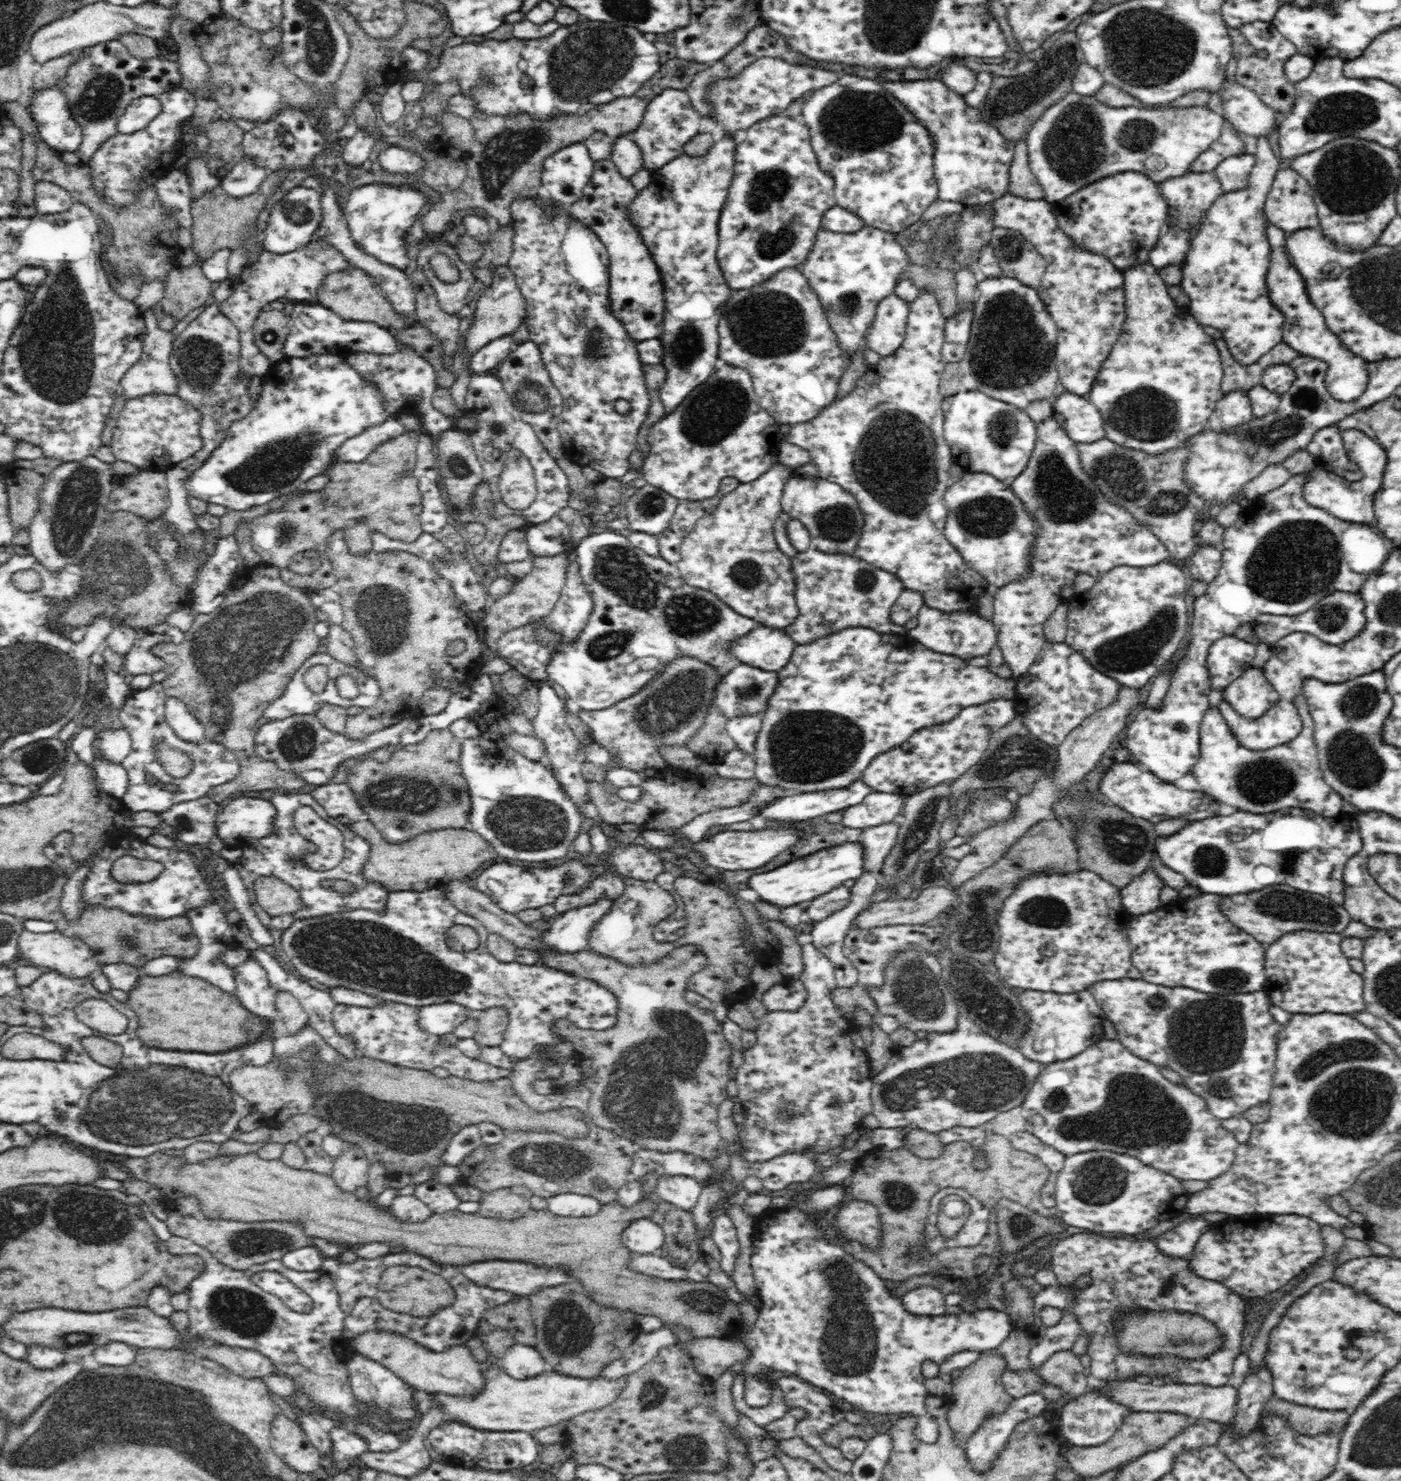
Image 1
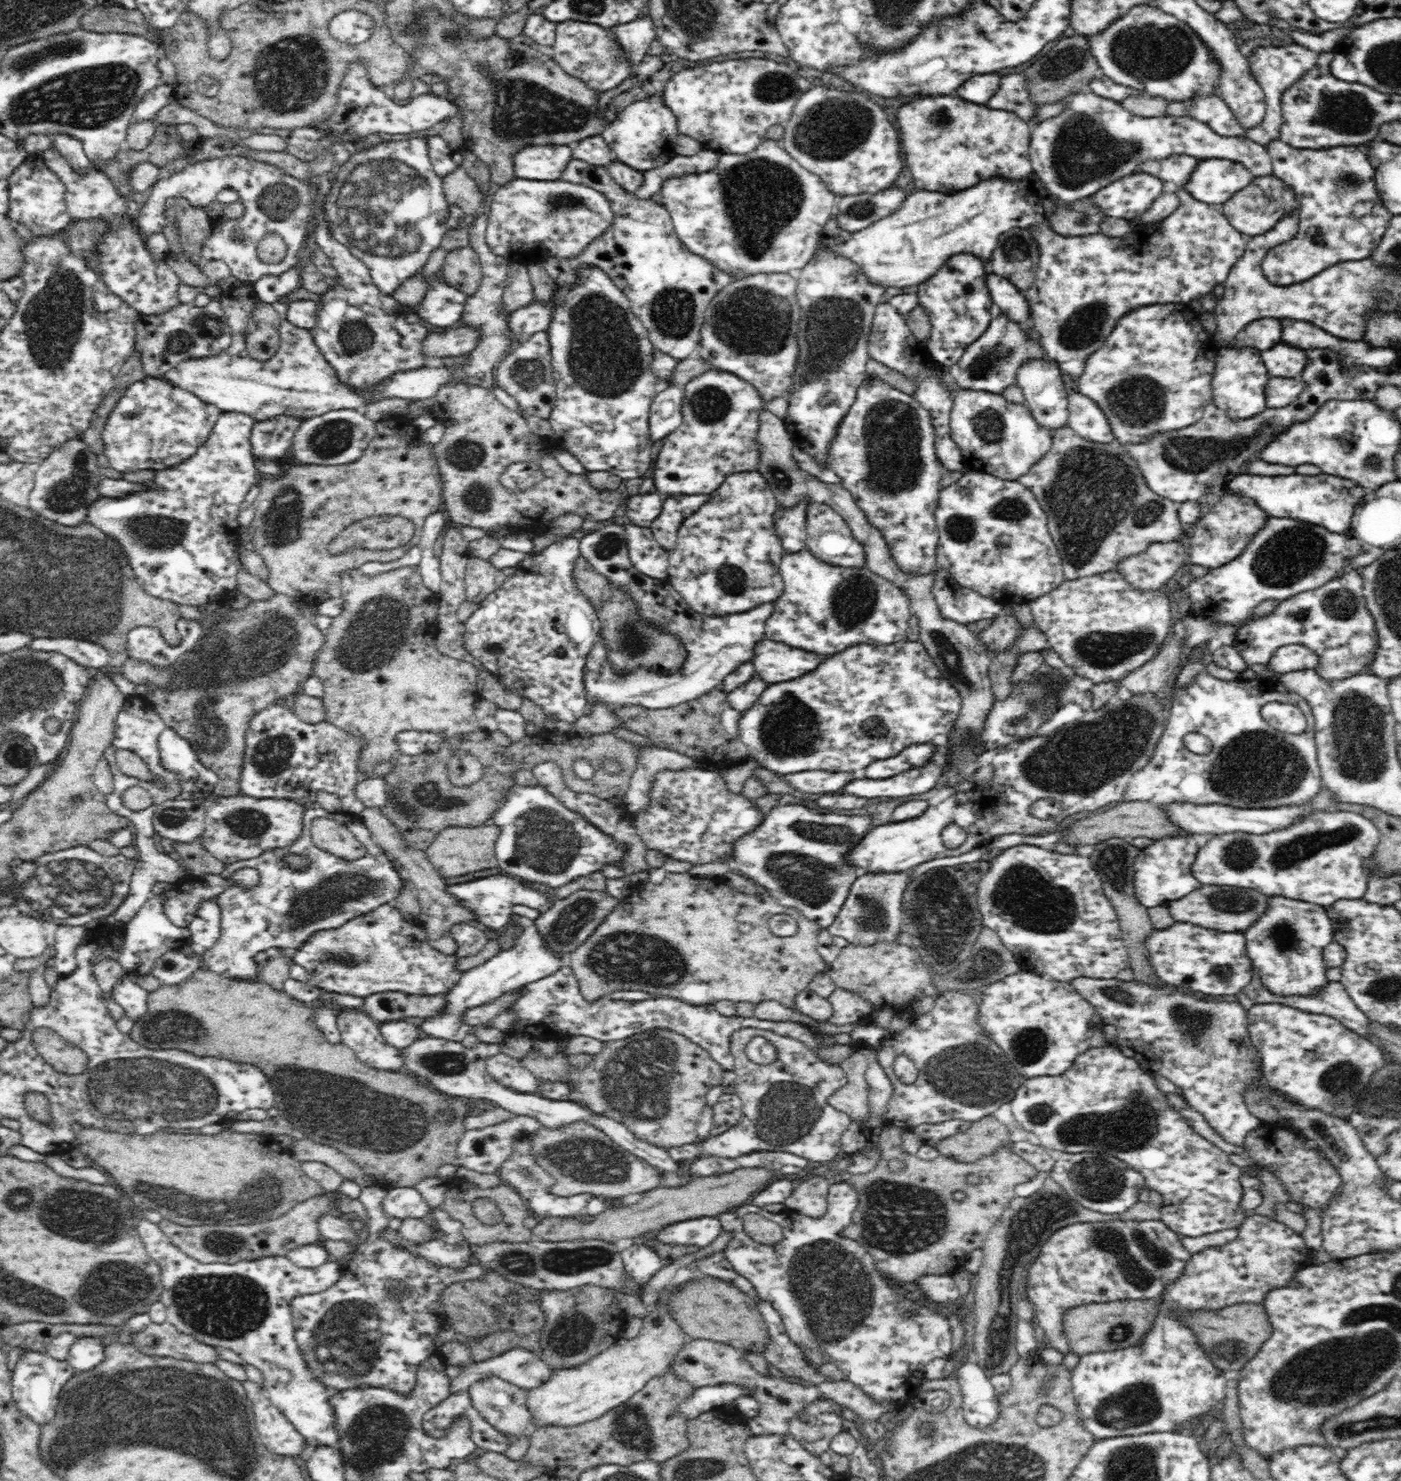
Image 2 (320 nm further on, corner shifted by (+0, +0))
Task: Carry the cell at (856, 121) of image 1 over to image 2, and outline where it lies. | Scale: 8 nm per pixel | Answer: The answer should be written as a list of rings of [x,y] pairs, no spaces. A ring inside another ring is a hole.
[[[820,86],[800,95],[790,118],[783,124],[783,137],[778,145],[804,169],[821,177],[837,196],[886,190],[905,166],[898,132],[886,120],[880,106],[856,92]]]

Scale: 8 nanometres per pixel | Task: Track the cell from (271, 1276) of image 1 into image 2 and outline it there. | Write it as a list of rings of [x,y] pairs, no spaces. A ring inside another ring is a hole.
[[[378,1184],[362,1187],[359,1200],[368,1211],[364,1238],[356,1244],[353,1260],[342,1263],[341,1279],[328,1290],[312,1293],[308,1300],[298,1298],[292,1302],[295,1340],[303,1354],[303,1360],[314,1379],[322,1381],[326,1388],[337,1391],[356,1388],[384,1388],[408,1395],[416,1385],[418,1365],[438,1351],[434,1343],[439,1329],[446,1322],[440,1308],[438,1294],[446,1286],[460,1280],[482,1278],[486,1271],[476,1261],[463,1269],[429,1264],[425,1258],[414,1255],[409,1249],[385,1238],[389,1216],[382,1211],[382,1200],[387,1189]]]

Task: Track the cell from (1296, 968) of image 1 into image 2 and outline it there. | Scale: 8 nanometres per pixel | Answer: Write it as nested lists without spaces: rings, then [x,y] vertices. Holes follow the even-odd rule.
[[[1270,896],[1269,904],[1254,923],[1243,931],[1246,952],[1253,968],[1260,972],[1262,985],[1274,994],[1314,994],[1329,981],[1322,948],[1334,941],[1334,927],[1324,907],[1285,896]]]

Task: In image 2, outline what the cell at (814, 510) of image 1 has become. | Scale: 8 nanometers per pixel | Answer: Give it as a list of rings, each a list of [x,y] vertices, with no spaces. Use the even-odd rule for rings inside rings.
[[[810,503],[807,510],[806,546],[808,551],[822,561],[842,568],[866,567],[863,544],[854,538],[846,521],[828,504]]]

